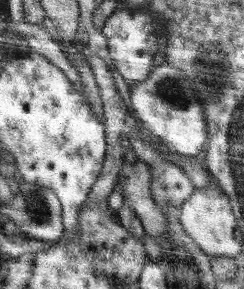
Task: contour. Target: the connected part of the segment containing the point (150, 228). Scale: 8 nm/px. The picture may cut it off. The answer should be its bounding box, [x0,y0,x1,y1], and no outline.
[121,162,169,239]

